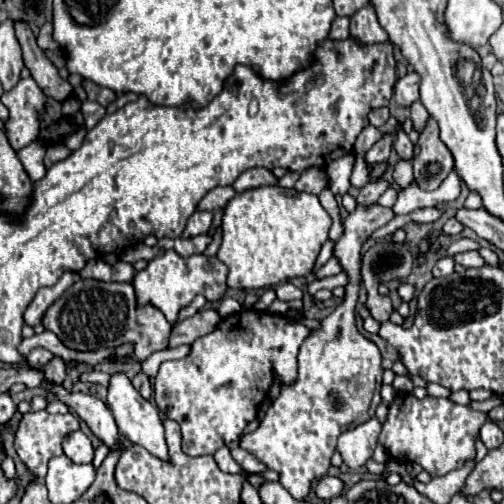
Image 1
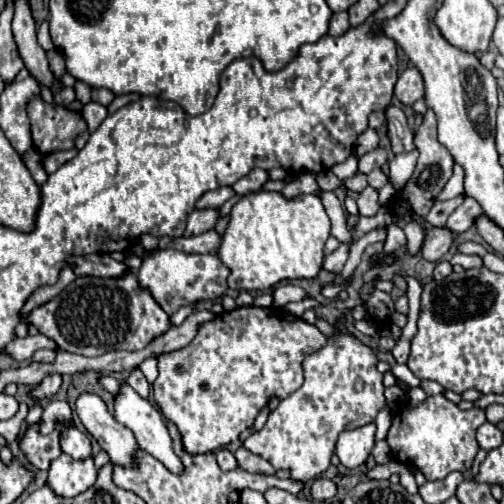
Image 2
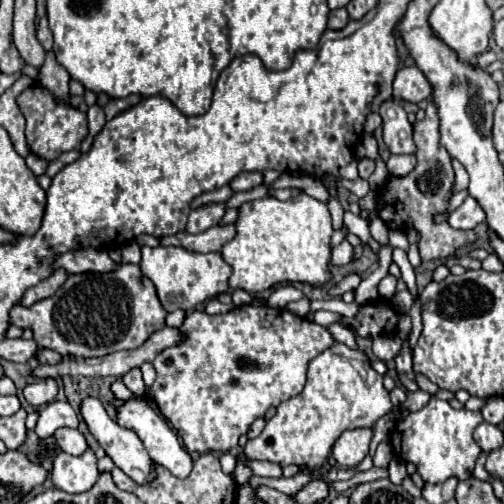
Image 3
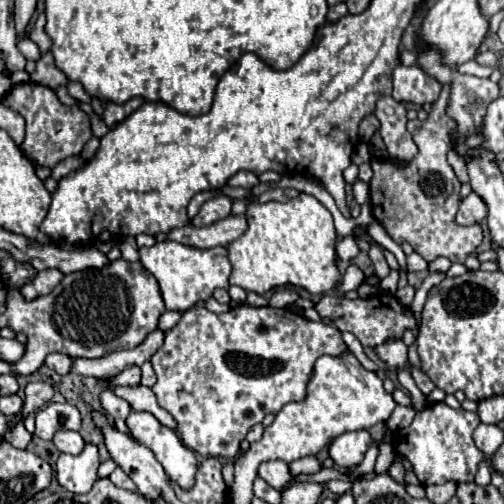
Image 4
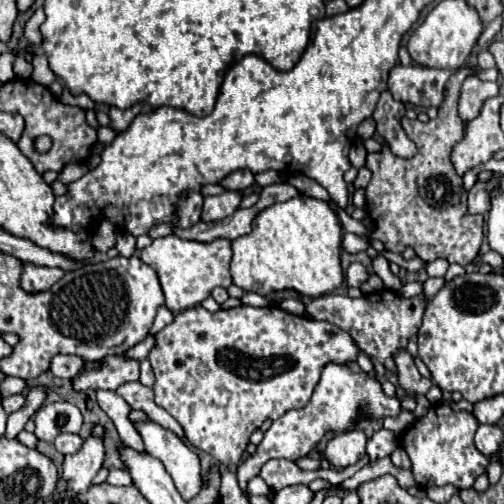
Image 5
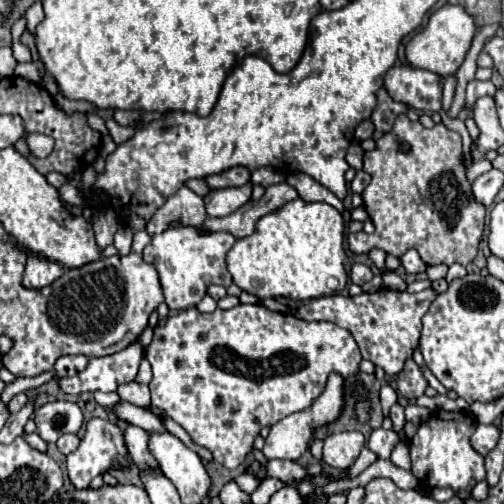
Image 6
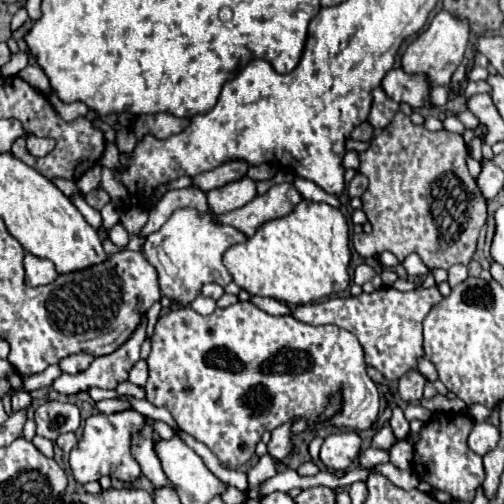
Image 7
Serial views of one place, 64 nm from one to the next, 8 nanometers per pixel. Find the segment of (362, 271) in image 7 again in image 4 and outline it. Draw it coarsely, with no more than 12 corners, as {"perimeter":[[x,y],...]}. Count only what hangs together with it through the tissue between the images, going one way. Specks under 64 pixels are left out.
{"perimeter":[[358,266],[346,270],[338,290],[344,294],[364,282]]}

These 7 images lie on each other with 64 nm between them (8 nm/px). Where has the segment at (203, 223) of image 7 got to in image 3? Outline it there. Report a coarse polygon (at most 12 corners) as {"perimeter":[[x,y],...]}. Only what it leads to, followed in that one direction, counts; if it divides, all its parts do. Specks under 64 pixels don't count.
{"perimeter":[[144,246],[140,270],[166,312],[228,292],[218,252]]}

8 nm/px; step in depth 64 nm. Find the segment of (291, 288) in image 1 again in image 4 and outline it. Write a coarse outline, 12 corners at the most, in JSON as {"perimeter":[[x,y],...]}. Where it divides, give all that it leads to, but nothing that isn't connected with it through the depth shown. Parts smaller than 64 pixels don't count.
{"perimeter":[[276,290],[270,296],[272,308],[296,302],[300,296],[294,290]]}

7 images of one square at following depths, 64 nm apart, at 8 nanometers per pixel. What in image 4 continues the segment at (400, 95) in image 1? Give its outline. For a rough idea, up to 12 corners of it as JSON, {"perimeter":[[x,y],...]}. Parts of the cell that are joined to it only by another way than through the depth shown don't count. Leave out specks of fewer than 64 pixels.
{"perimeter":[[396,66],[392,98],[432,104],[440,82],[420,66]]}

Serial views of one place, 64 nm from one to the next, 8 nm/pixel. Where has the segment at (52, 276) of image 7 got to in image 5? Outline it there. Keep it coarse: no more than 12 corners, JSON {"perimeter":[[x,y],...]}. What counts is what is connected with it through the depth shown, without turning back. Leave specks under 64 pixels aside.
{"perimeter":[[60,268],[22,270],[20,286],[28,294],[50,290],[64,272]]}

